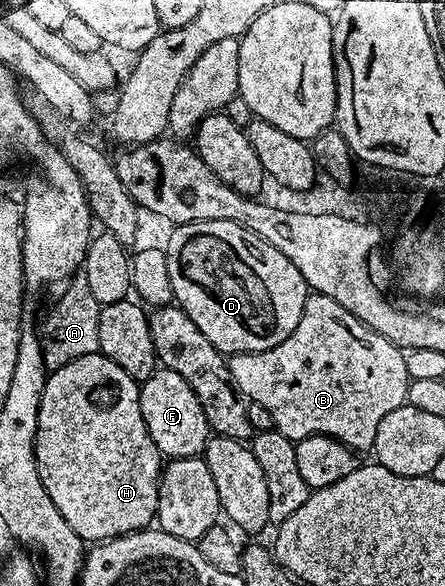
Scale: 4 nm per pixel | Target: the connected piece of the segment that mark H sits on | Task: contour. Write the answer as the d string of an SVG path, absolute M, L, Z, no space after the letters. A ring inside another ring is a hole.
M99 352L51 371L44 383L36 429L38 476L50 500L54 500L54 508L62 512L66 524L70 524L85 543L106 542L109 538L132 534L145 529L155 519L162 455L154 440L150 440L144 423L140 387L137 379L126 376L114 360Z

